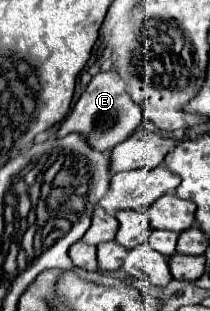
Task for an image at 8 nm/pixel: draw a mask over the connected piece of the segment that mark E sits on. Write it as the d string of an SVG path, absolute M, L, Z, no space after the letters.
M110 70L110 72L100 72L90 80L86 90L78 98L78 102L74 104L72 112L62 122L58 136L66 136L70 132L76 132L76 134L84 136L84 140L88 142L88 146L92 150L104 152L104 150L112 150L116 144L126 140L140 126L142 120L144 120L142 106L136 104L128 96L124 80L120 80L114 74L114 70Z

